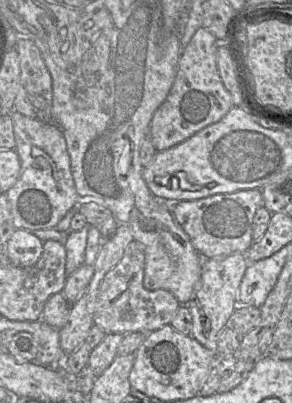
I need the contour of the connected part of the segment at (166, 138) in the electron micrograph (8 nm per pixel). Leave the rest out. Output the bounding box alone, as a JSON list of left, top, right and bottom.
[149,27,232,152]

